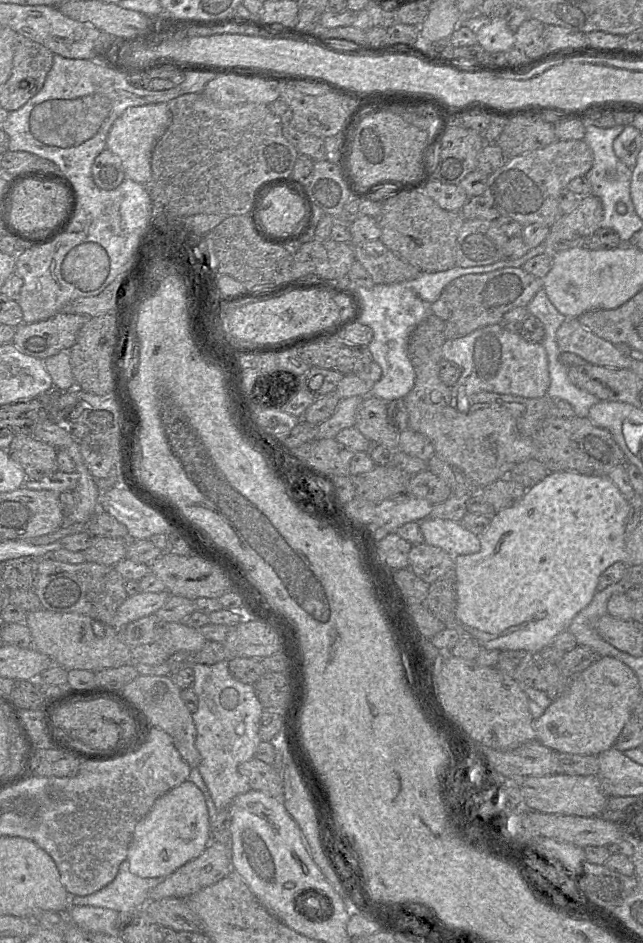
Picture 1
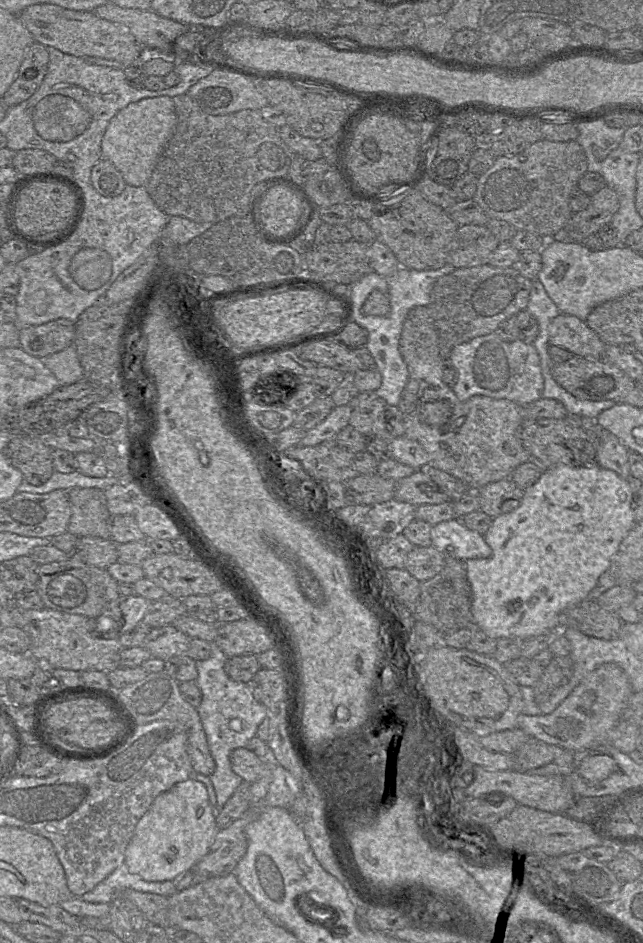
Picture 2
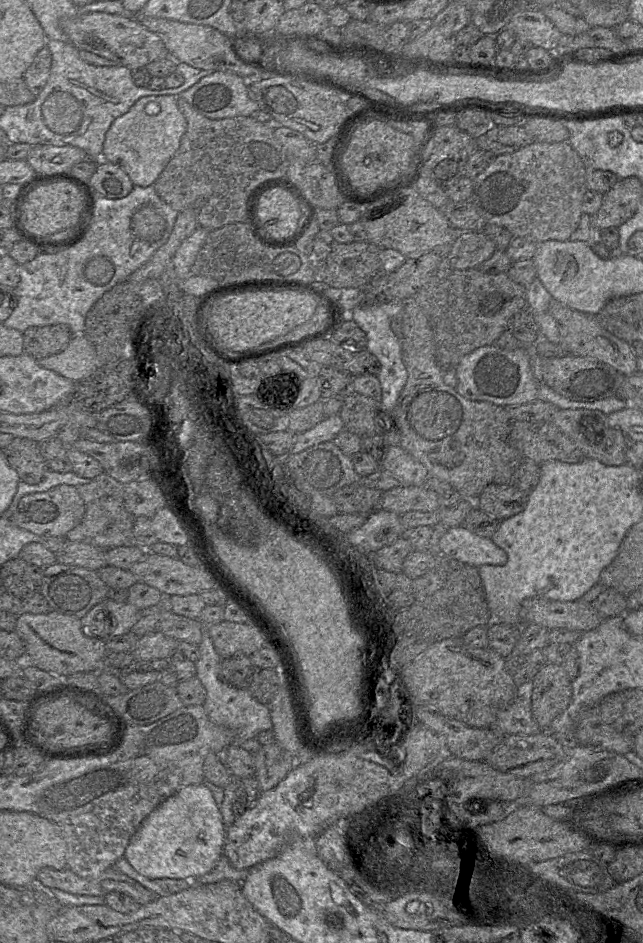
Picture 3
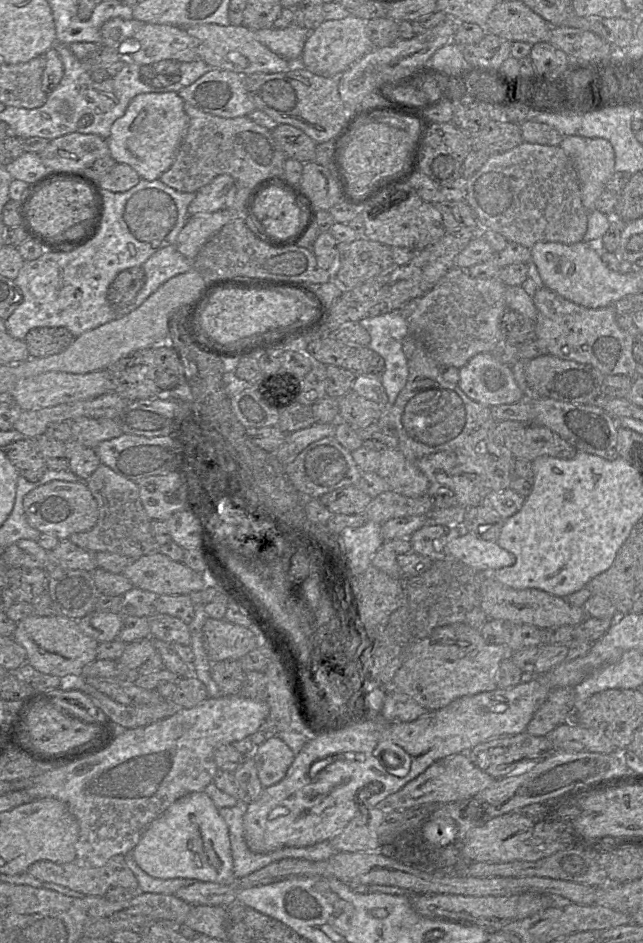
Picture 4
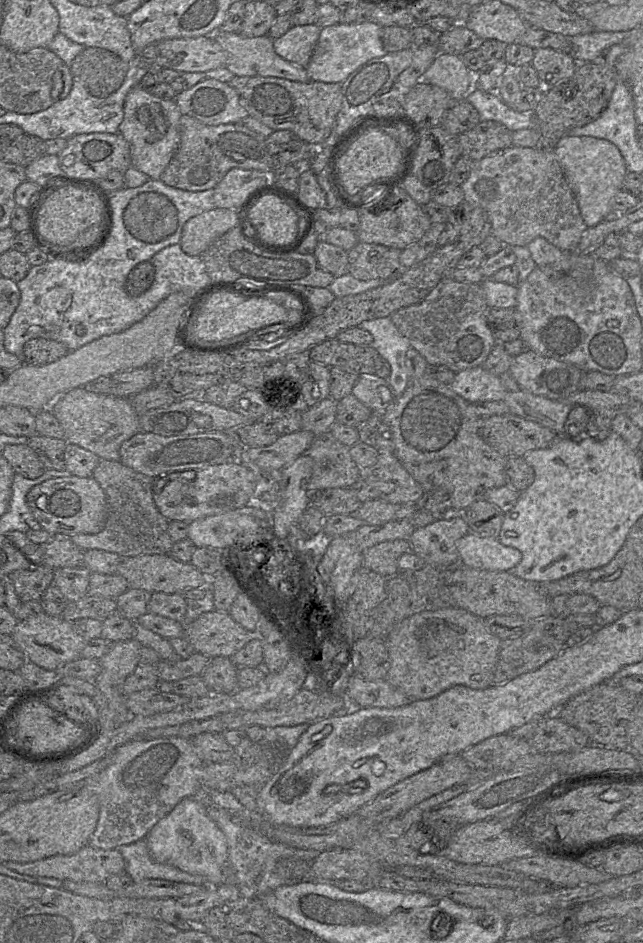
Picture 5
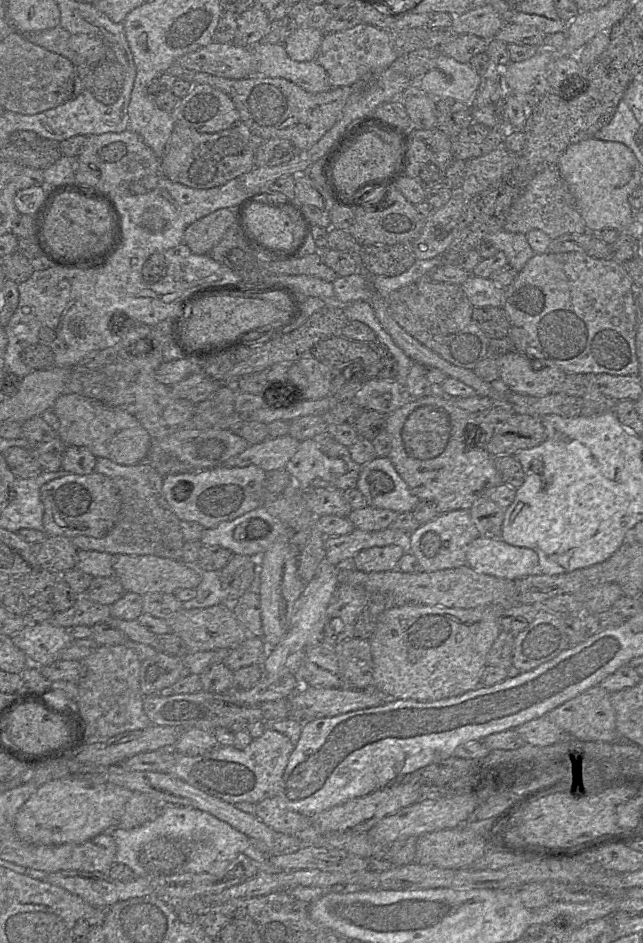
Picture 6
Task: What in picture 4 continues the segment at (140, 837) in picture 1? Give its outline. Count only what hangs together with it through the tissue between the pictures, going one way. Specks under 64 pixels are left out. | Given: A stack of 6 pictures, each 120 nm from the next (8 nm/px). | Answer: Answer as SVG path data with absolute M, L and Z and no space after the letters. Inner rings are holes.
M205 791L176 800L149 824L131 852L137 865L154 878L188 878L220 884L236 879L228 826Z

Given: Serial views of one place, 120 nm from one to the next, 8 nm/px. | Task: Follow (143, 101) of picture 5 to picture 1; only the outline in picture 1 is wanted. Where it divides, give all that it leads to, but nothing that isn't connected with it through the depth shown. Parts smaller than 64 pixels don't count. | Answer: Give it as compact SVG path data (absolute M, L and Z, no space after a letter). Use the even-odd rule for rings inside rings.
M167 103L128 107L112 124L106 139L106 149L117 155L127 179L145 184L151 177L151 156L158 139L170 124Z

